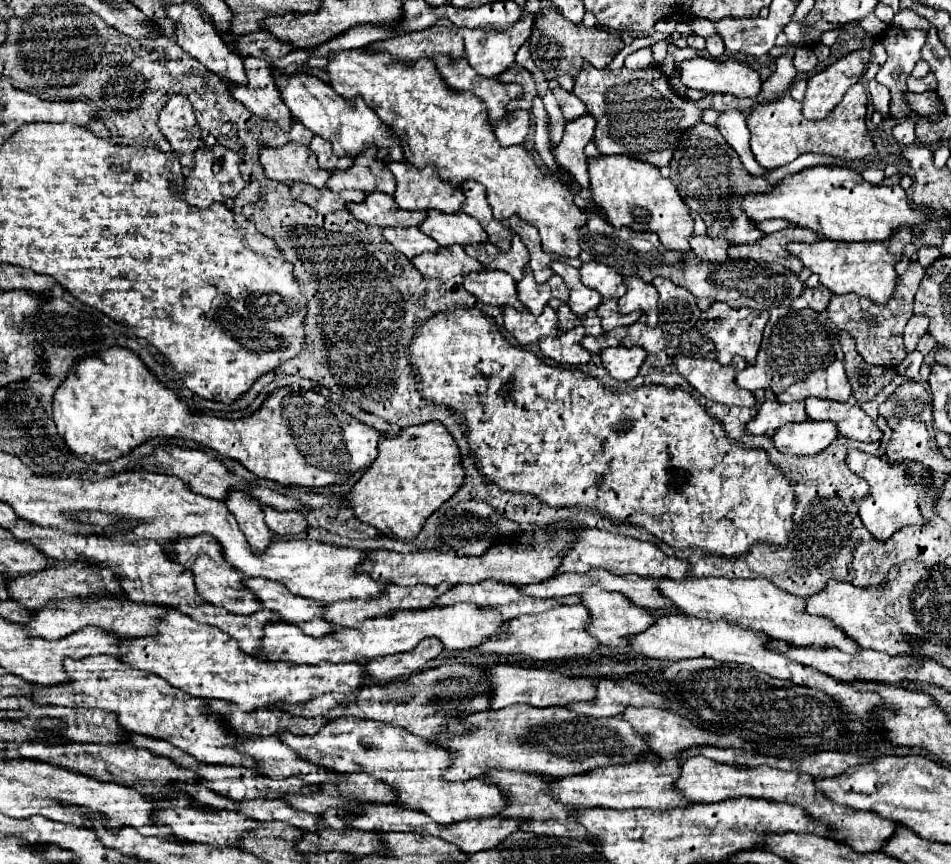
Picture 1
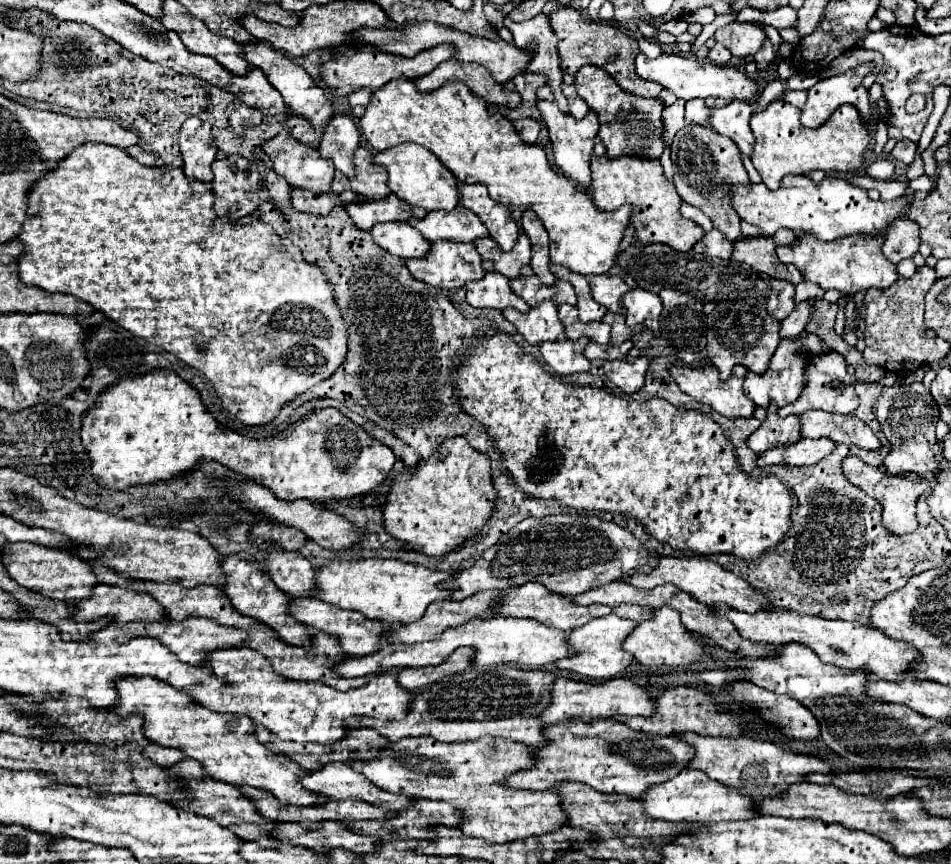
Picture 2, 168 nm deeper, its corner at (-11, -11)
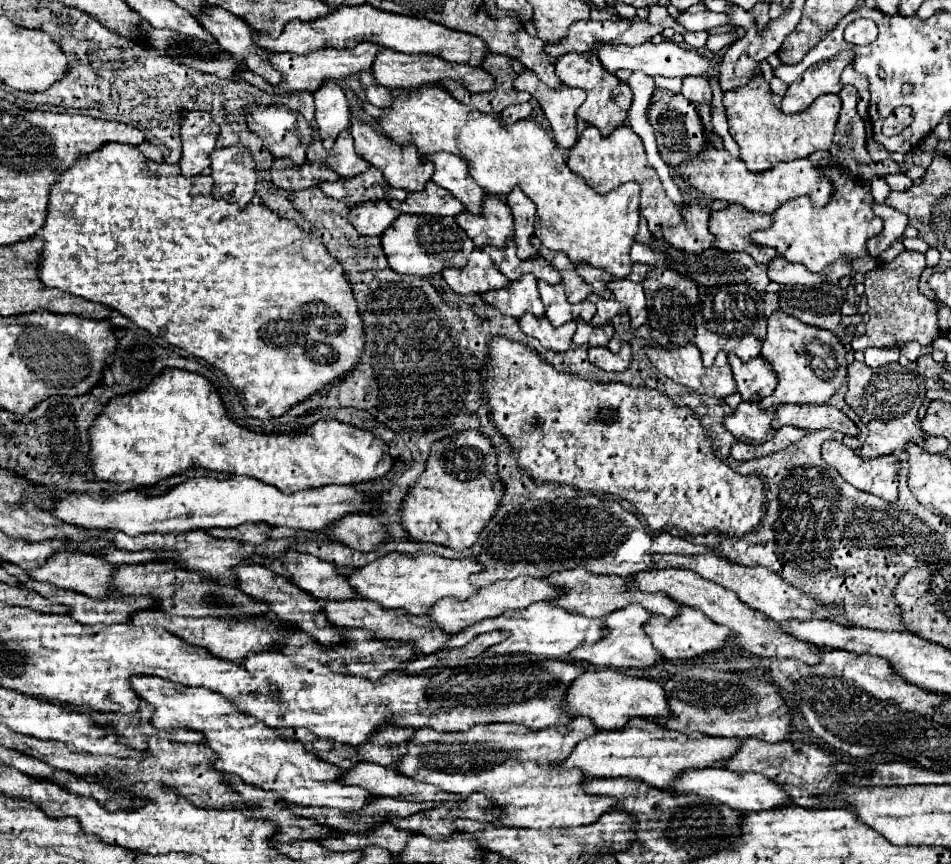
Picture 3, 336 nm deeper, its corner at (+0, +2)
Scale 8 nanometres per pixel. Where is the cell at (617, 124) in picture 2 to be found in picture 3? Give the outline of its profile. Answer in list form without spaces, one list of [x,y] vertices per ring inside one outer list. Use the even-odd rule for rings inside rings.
[[[569,52],[555,62],[555,70],[563,84],[577,86],[587,92],[587,100],[577,110],[577,116],[581,120],[585,120],[587,124],[599,128],[601,136],[609,136],[615,128],[621,128],[627,124],[627,114],[629,114],[629,108],[633,102],[631,88],[629,88],[629,84],[617,80],[611,72],[605,72],[605,66],[601,64],[601,60],[597,60],[595,52],[583,52],[583,54]]]

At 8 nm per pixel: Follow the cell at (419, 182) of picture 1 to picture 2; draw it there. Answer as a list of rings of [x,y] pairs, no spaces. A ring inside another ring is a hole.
[[[416,143],[398,145],[398,147],[392,147],[388,151],[376,153],[372,157],[372,161],[376,165],[386,167],[390,191],[398,199],[406,201],[408,205],[416,205],[416,207],[422,207],[426,211],[434,211],[434,209],[450,211],[458,205],[456,177],[448,169],[444,169],[444,165],[440,165],[440,161],[436,161],[436,157],[432,157],[432,153],[428,153],[428,149],[424,149]]]

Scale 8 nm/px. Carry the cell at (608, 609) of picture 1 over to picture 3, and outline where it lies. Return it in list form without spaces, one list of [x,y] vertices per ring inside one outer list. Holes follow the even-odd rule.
[[[683,606],[679,610],[679,616],[675,616],[675,618],[665,618],[665,616],[653,614],[645,622],[645,634],[651,638],[653,648],[657,648],[657,652],[667,660],[701,656],[705,652],[711,652],[711,650],[725,646],[725,640],[731,636],[731,632],[725,626],[715,624],[701,610],[695,610],[695,608],[689,608],[689,606]]]

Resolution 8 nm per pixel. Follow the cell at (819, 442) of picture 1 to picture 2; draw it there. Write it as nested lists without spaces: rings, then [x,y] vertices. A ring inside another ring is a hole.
[[[800,439],[792,447],[780,447],[780,449],[768,449],[758,455],[756,465],[758,467],[768,467],[768,465],[814,465],[822,457],[826,457],[834,449],[834,441],[828,439]]]

